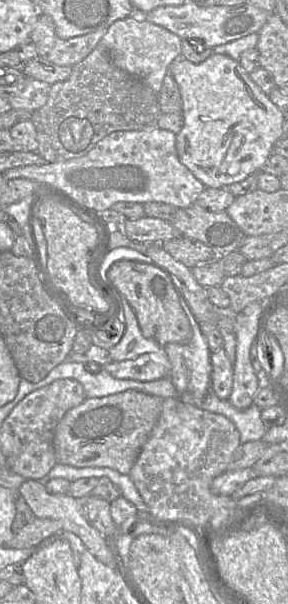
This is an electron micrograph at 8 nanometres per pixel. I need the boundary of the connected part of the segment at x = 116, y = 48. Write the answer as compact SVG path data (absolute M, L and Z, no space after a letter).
M128 17L115 21L101 38L99 45L107 49L112 62L121 70L141 79L158 94L170 64L181 56L182 39L164 27L147 20Z

